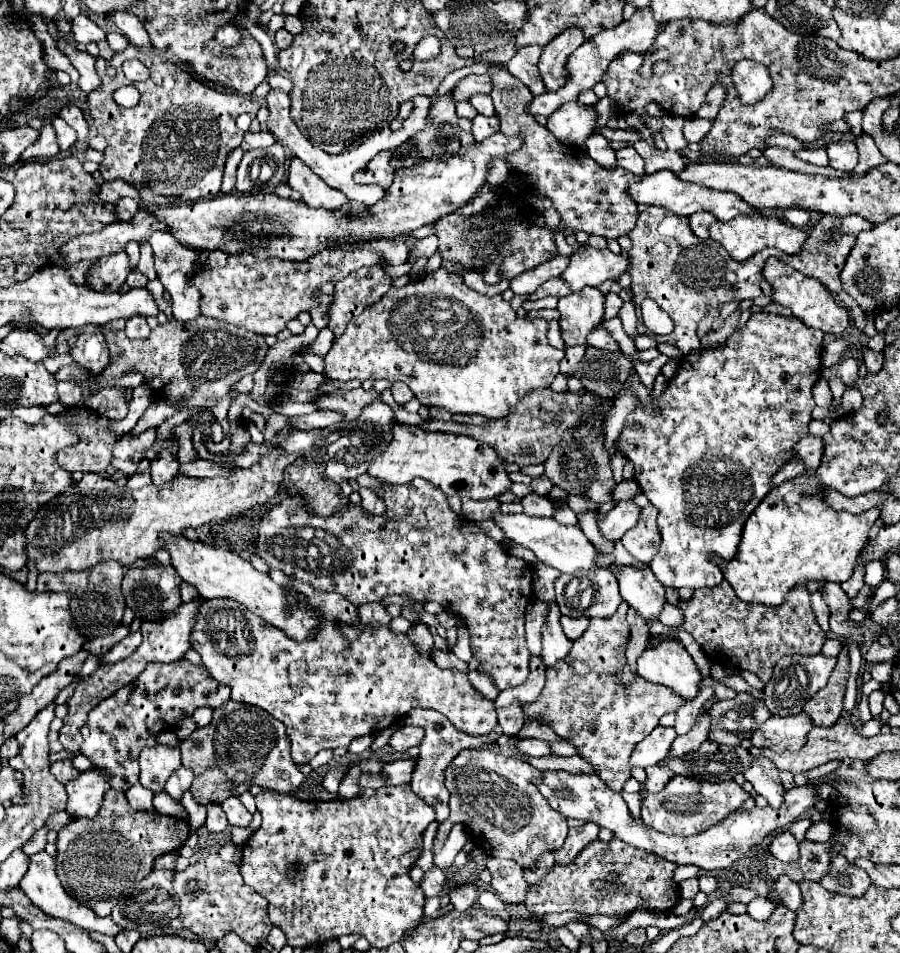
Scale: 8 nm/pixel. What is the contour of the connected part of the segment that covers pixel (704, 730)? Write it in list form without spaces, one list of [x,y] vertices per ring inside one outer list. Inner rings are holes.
[[[704,714],[700,724],[696,724],[686,736],[678,736],[672,744],[672,750],[670,750],[670,756],[684,756],[684,754],[690,754],[690,752],[696,752],[700,748],[700,744],[704,740],[708,740],[708,732],[710,732],[710,716]]]

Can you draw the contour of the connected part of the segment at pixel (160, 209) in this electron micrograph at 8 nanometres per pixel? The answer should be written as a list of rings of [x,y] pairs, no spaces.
[[[500,132],[490,138],[462,146],[458,154],[446,160],[426,160],[412,168],[400,168],[394,172],[394,180],[384,188],[386,196],[366,206],[362,212],[350,212],[344,204],[338,210],[310,208],[302,200],[280,198],[272,192],[256,192],[246,196],[218,196],[212,200],[202,200],[196,204],[180,206],[156,206],[148,212],[162,224],[168,226],[170,234],[186,248],[202,250],[222,250],[226,254],[254,254],[258,258],[282,258],[304,262],[314,254],[334,248],[334,250],[356,250],[362,244],[374,240],[392,240],[394,236],[408,234],[420,226],[432,224],[438,216],[454,212],[464,206],[470,198],[480,192],[486,184],[488,162],[492,158],[502,158],[520,148],[520,140],[510,140]]]

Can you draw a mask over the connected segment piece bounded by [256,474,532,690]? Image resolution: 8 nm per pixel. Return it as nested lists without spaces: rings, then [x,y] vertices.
[[[362,474],[358,486],[370,488],[386,504],[386,514],[372,516],[358,506],[346,506],[330,518],[310,514],[298,496],[288,496],[262,516],[256,538],[256,556],[270,568],[282,570],[286,576],[312,584],[322,592],[338,592],[356,606],[380,602],[390,594],[408,594],[418,602],[438,602],[444,610],[464,618],[470,632],[474,658],[480,660],[480,672],[494,678],[500,690],[520,686],[528,676],[530,652],[524,638],[524,610],[532,602],[532,568],[520,558],[506,554],[502,544],[494,542],[480,528],[448,508],[446,496],[428,480],[416,478],[410,484],[386,484]]]

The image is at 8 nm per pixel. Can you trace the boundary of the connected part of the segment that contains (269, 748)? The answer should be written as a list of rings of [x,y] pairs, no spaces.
[[[226,704],[226,708],[214,710],[214,718],[208,726],[196,728],[180,746],[182,766],[194,772],[190,792],[198,804],[220,804],[230,796],[240,796],[250,786],[258,784],[274,792],[296,792],[306,776],[298,770],[290,756],[290,740],[284,724],[248,704]]]

